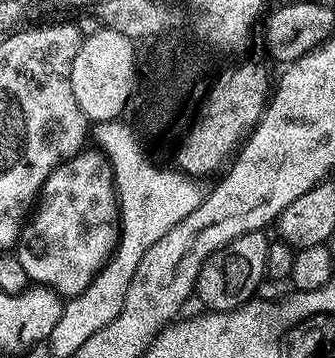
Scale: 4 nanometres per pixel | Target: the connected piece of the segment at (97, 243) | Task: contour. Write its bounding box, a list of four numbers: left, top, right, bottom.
[16,149,121,298]

